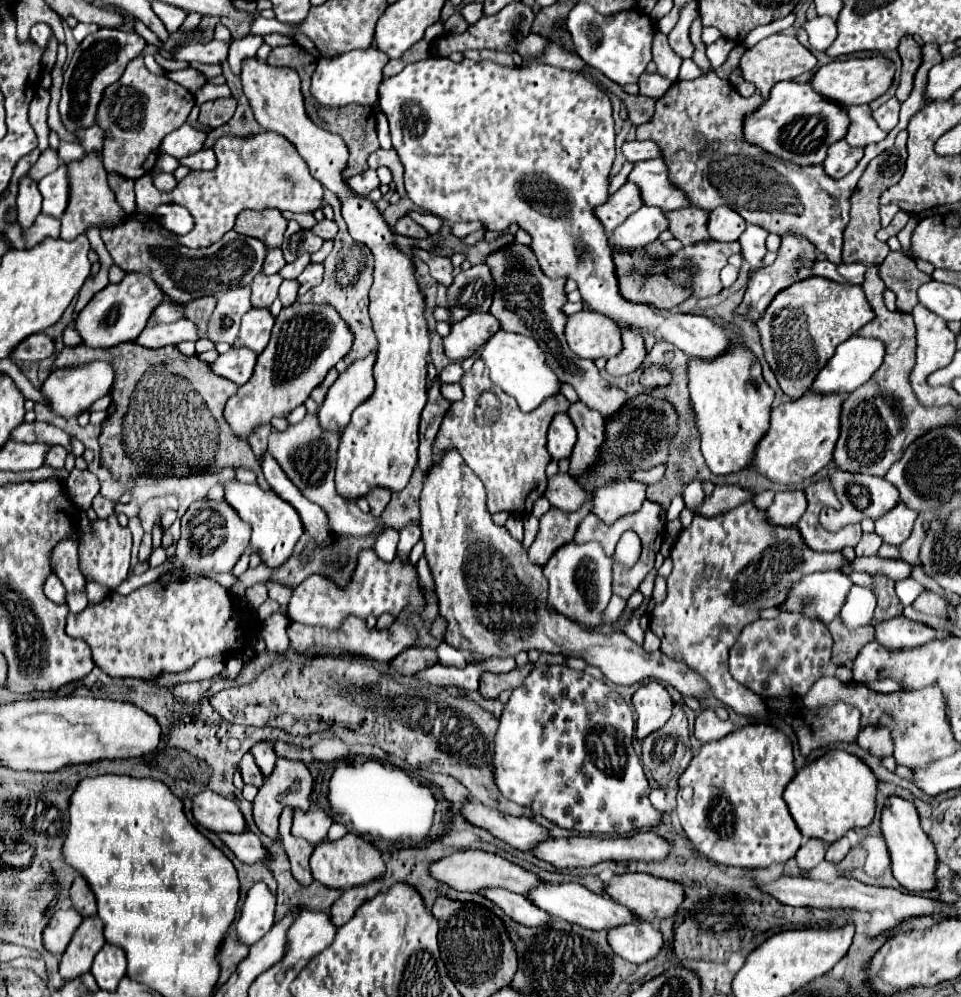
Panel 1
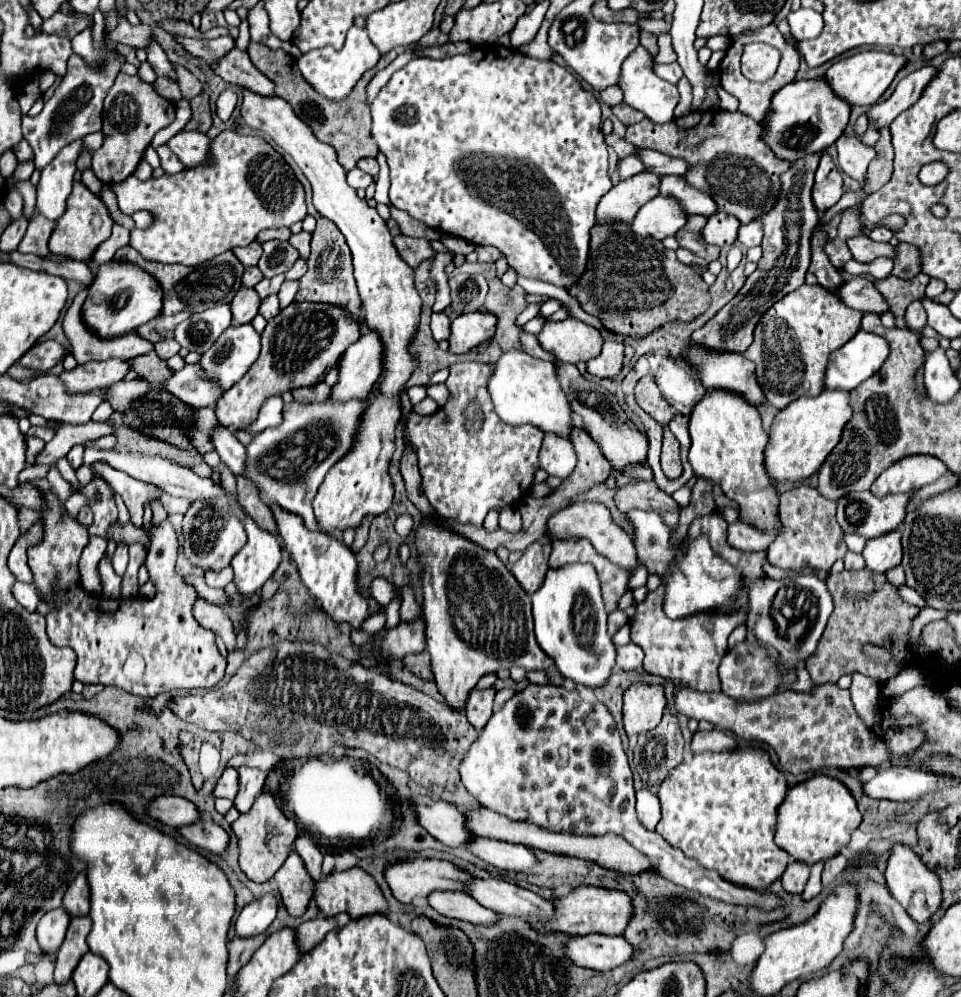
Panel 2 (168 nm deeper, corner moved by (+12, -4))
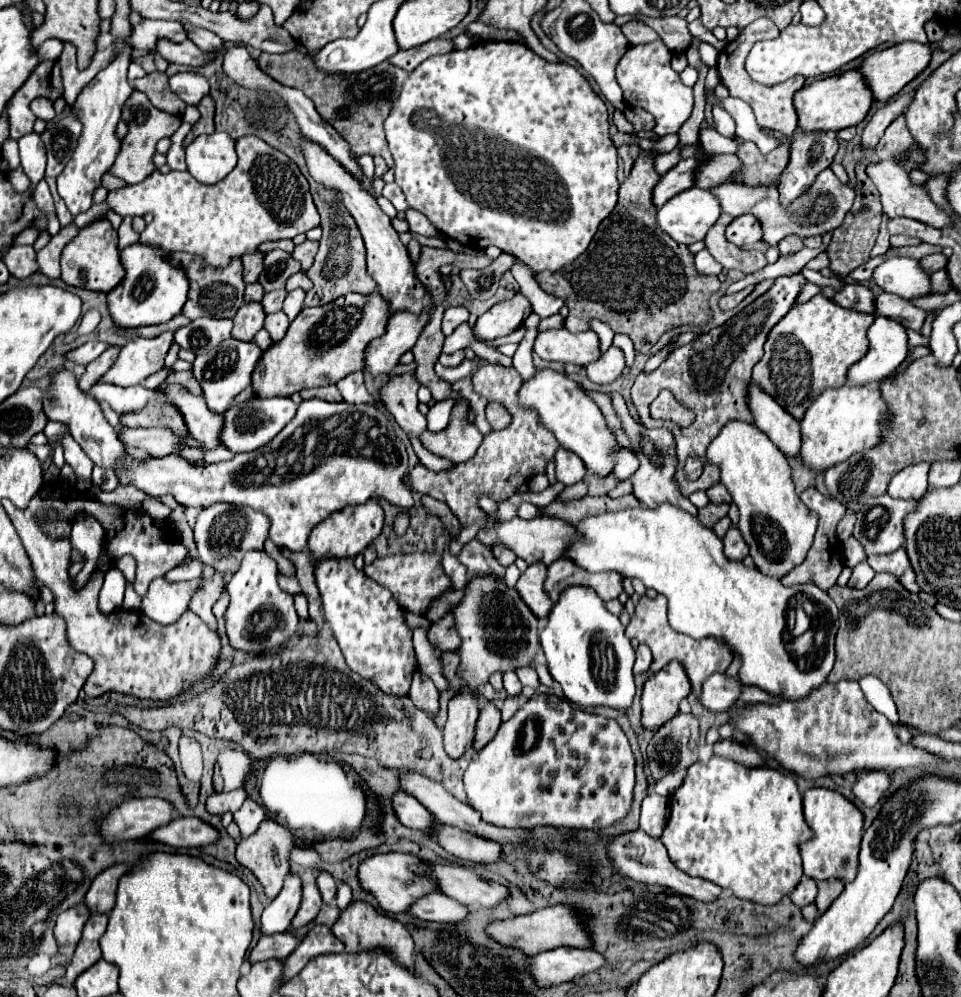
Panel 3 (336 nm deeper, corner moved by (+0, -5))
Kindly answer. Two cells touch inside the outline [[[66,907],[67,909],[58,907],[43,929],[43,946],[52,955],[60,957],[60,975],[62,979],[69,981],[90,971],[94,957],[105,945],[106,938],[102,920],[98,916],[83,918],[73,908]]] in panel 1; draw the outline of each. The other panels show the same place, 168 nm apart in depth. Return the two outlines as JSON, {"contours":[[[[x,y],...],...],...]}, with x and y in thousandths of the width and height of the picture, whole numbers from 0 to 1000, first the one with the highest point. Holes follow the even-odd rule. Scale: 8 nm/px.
{"contours":[[[[65,909],[60,910],[48,927],[48,931],[45,932],[47,953],[60,960],[67,956],[86,921],[76,911],[69,910],[70,912],[65,912]]],[[[102,919],[85,921],[73,946],[61,961],[65,982],[82,980],[94,974],[98,960],[110,946],[106,923]]]]}

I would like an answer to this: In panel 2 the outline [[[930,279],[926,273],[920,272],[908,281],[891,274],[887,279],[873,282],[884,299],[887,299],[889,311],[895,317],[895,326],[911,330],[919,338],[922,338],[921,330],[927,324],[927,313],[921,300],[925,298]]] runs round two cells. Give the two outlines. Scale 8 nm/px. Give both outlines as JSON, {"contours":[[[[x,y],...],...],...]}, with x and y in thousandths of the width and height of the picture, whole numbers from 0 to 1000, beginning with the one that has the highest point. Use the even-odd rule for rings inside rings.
{"contours":[[[[957,273],[951,280],[945,282],[927,275],[923,280],[908,283],[920,300],[923,300],[925,312],[930,315],[931,327],[935,330],[944,330],[942,322],[944,308],[950,302],[963,299],[963,290],[968,280],[964,274]]],[[[958,301],[947,304],[942,315],[942,322],[944,330],[950,332],[954,338],[959,339],[958,331],[965,325],[965,314]]]]}

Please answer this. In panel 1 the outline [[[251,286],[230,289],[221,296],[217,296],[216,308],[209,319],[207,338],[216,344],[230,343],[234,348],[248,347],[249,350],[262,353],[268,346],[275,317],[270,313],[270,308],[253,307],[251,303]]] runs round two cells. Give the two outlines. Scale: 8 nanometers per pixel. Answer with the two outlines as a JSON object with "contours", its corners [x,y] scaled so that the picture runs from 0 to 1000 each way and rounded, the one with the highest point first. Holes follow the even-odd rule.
{"contours":[[[[261,287],[239,290],[226,297],[225,309],[217,320],[215,339],[225,345],[247,342],[250,335],[251,320],[261,310]]],[[[261,308],[251,320],[250,335],[242,344],[243,349],[258,348],[259,351],[273,354],[279,347],[286,318],[278,308]]]]}

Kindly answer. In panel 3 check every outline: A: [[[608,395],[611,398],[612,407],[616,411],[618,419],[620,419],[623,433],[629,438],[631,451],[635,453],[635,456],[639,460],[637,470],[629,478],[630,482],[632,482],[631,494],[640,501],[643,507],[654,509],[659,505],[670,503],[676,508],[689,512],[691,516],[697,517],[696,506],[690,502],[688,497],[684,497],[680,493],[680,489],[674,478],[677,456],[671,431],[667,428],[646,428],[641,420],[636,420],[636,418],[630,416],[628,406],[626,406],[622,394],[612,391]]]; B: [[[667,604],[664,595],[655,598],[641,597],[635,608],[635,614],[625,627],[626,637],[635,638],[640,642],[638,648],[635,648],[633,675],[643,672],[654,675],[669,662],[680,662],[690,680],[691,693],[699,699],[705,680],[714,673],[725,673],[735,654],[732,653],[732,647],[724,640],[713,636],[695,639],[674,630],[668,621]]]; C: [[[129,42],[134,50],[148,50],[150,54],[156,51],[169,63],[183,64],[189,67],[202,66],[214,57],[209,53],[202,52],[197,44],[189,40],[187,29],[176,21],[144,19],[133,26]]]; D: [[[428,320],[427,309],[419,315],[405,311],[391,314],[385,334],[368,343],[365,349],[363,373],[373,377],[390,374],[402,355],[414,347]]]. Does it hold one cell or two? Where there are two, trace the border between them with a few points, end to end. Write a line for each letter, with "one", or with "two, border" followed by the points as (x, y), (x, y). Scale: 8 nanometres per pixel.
A: one
B: two, border (640, 643), (643, 642), (651, 652), (652, 659), (648, 668), (649, 672)
C: two, border (187, 39), (177, 42), (167, 37), (161, 37), (154, 44), (155, 50)
D: one

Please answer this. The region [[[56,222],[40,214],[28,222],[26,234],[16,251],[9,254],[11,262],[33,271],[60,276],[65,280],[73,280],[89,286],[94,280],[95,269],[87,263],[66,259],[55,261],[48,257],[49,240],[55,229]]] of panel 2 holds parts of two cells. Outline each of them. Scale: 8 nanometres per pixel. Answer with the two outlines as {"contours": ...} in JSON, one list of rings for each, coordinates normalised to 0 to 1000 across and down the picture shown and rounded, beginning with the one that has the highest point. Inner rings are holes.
{"contours":[[[[42,215],[29,223],[27,235],[20,244],[19,252],[22,255],[35,255],[43,259],[50,258],[51,241],[57,230],[58,223]]],[[[19,251],[9,255],[11,263],[34,272],[49,274],[50,276],[62,277],[68,281],[76,281],[93,287],[98,281],[99,270],[91,264],[69,260],[57,262],[40,258],[35,255],[22,255]]]]}

